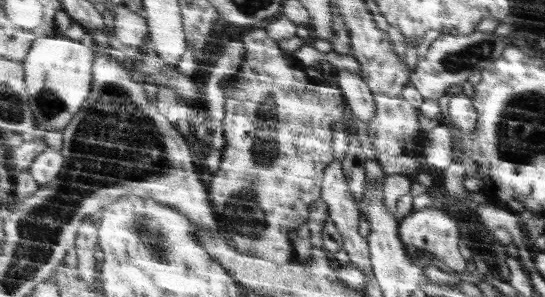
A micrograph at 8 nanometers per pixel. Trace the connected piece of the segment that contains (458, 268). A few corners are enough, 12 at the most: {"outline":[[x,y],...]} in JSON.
{"outline":[[447,210],[414,211],[399,223],[404,246],[432,253],[457,274],[459,252],[458,222]]}

